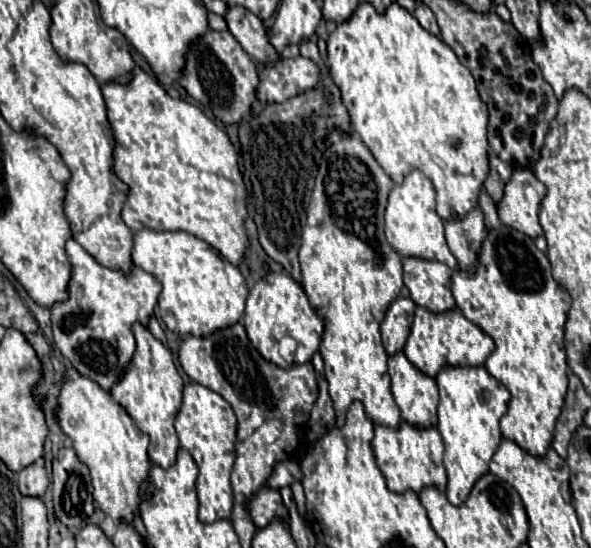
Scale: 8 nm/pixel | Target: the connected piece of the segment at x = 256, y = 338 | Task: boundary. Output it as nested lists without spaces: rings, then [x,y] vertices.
[[[268,273],[264,279],[256,281],[246,299],[244,311],[244,327],[250,337],[250,343],[262,353],[270,363],[288,369],[288,363],[278,353],[278,341],[284,335],[292,335],[298,341],[298,349],[294,353],[294,363],[306,363],[318,351],[324,333],[324,319],[318,315],[318,309],[310,305],[302,285],[292,279],[288,273]]]

